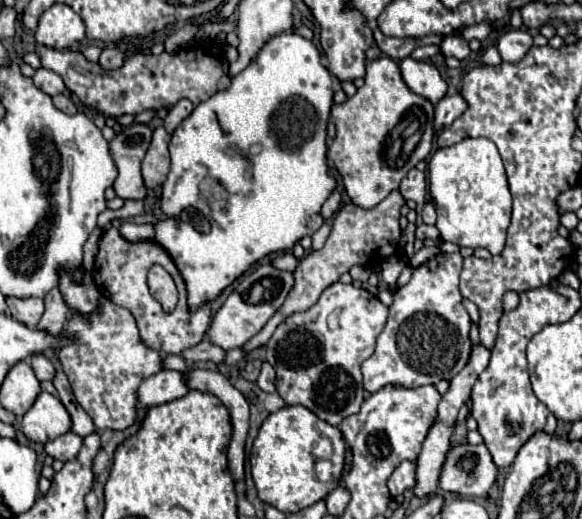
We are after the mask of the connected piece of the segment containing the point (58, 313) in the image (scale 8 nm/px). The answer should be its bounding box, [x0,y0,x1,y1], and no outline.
[37,288,67,334]

